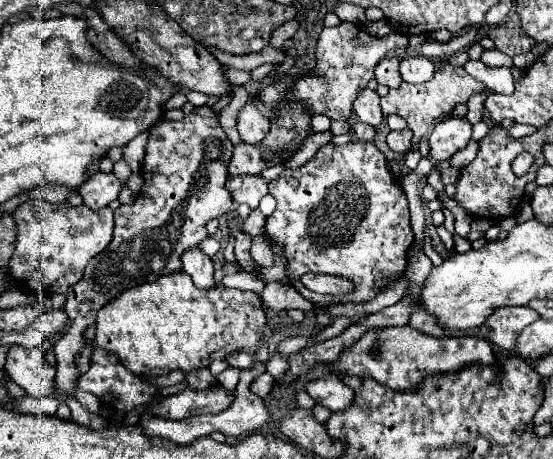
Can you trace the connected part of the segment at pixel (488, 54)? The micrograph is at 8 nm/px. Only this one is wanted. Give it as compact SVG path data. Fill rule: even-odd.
M484 50L482 58L480 58L486 66L506 66L506 68L512 68L512 58L502 54L500 50Z

